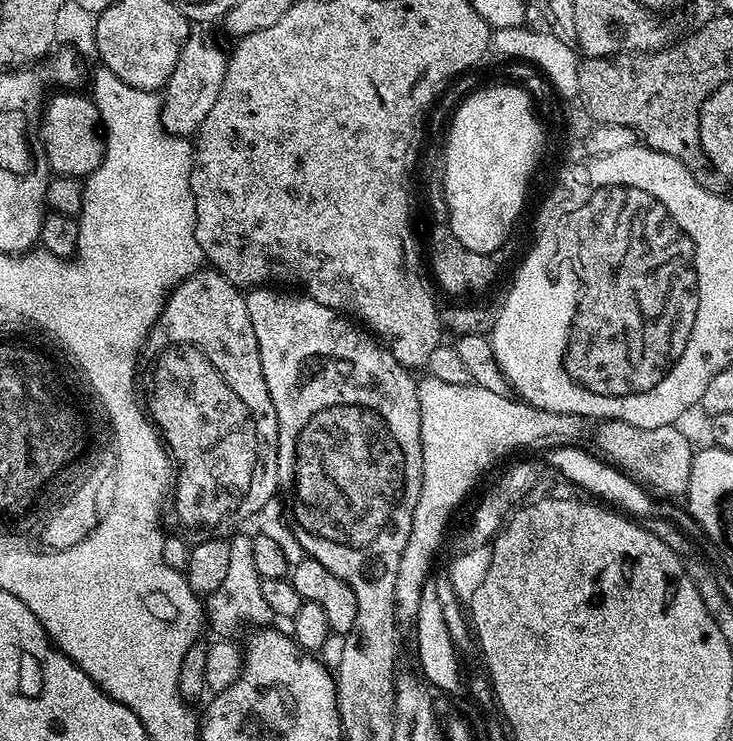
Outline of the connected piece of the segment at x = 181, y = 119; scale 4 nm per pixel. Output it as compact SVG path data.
M189 38L178 54L178 62L162 89L160 106L160 125L169 136L181 138L195 137L206 114L210 114L214 101L218 99L218 90L222 90L224 75L228 69L228 56L212 40Z

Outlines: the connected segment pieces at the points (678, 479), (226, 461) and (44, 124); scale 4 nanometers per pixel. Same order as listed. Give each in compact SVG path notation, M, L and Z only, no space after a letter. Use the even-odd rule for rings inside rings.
M600 420L598 426L596 444L608 463L615 464L620 471L647 486L653 493L680 497L687 493L694 447L679 432L676 424L658 424L653 430L648 426L635 428L621 420Z
M201 270L188 276L180 284L173 287L160 319L152 327L152 333L144 342L142 349L142 400L146 405L147 415L151 423L158 429L169 453L180 463L180 477L175 477L176 516L188 528L232 528L243 520L251 521L256 513L266 506L277 495L278 485L278 418L274 410L274 402L266 390L266 378L262 374L262 362L258 354L258 338L254 338L254 326L250 322L250 314L246 310L245 293L235 284L215 270Z
M60 90L57 96L49 95L42 108L42 115L38 125L38 140L44 143L43 159L48 161L48 167L57 176L74 176L87 178L92 171L104 161L104 137L100 123L100 111L96 108L95 99L87 95L79 96L76 90Z

